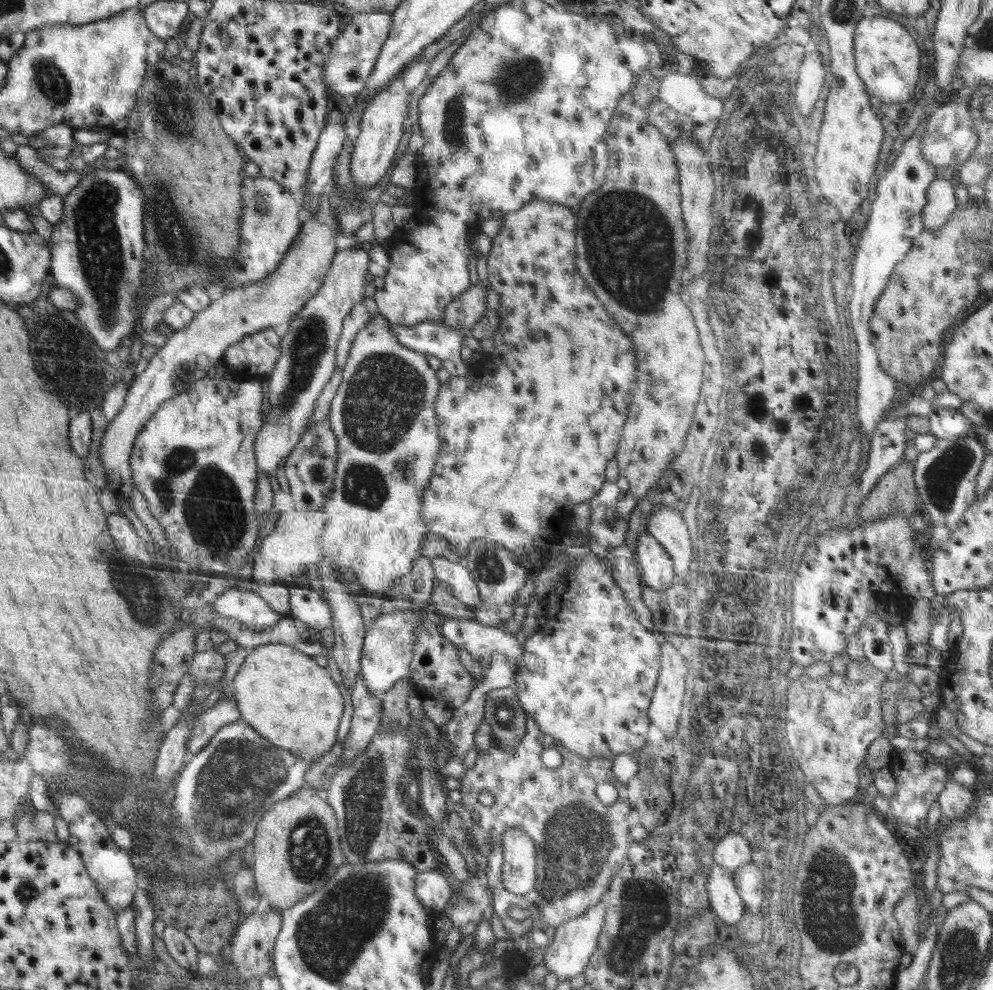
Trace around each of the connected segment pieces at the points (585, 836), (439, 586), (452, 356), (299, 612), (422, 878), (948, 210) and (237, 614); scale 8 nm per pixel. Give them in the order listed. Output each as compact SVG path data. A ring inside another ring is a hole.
M527 717L527 733L519 742L516 750L508 750L511 755L492 753L484 750L478 753L474 766L468 769L461 778L462 794L460 804L457 806L462 814L470 819L470 830L475 846L478 848L486 862L486 874L489 887L493 892L493 912L502 921L509 938L516 938L531 934L539 926L558 929L573 918L582 916L591 906L598 904L609 890L612 876L618 872L624 860L624 842L620 846L620 836L628 836L628 822L626 816L630 812L629 790L624 783L616 780L612 772L613 764L603 757L584 759L578 754L570 753L555 738L544 734L535 724L534 720ZM554 747L562 754L563 764L550 769L545 767L541 755L544 749ZM490 792L494 796L494 804L485 806L479 803L478 794ZM509 828L524 831L534 841L537 848L537 884L525 895L508 892L503 887L502 874L505 863L505 832ZM517 904L530 914L524 921L513 919L508 915L508 908Z
M441 581L434 582L432 592L432 612L441 618L448 620L474 620L474 614L466 604L454 598L448 586Z
M424 321L414 326L389 324L389 331L402 346L422 354L431 354L442 361L452 377L466 376L468 366L460 358L462 339L468 333L452 330L443 322Z
M288 586L292 619L302 622L310 629L324 630L332 627L332 612L326 601L308 587Z
M435 869L419 872L414 881L414 888L422 906L433 914L442 912L452 892L445 875Z
M949 178L935 179L930 183L927 203L923 208L923 225L925 228L937 229L944 226L944 223L956 209L955 190Z
M228 588L213 603L214 611L222 618L236 620L240 628L256 632L275 626L284 618L274 612L258 594L242 589Z

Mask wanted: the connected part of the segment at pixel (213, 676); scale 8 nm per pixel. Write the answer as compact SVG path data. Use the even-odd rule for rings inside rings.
M211 649L207 652L197 652L193 664L189 668L190 676L198 684L215 684L220 680L226 668L226 656Z

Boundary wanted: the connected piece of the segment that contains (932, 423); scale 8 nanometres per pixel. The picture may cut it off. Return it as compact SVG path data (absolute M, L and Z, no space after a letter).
M940 407L929 414L928 425L934 439L957 439L969 434L972 423L960 410Z

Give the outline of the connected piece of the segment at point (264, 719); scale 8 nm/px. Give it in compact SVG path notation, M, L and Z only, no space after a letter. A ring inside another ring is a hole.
M270 643L258 646L249 652L244 664L236 673L232 685L235 688L235 703L241 720L259 734L266 734L265 737L276 746L289 750L298 758L316 762L336 744L344 714L342 692L334 683L330 670L318 666L316 660L309 655L286 644Z

